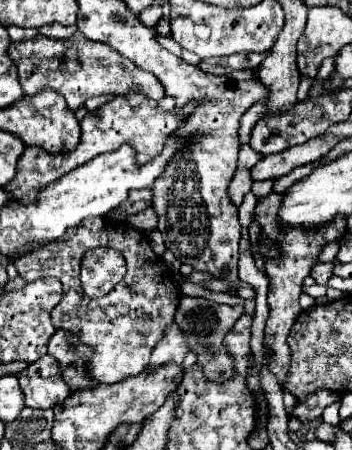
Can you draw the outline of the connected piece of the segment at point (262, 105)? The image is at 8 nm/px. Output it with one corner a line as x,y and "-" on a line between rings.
266,98
264,100
258,100
254,102
244,114
242,114
242,120
240,120
240,128
238,128
238,136
240,136
240,146
242,144
248,144
250,140
250,132
254,128
254,124
266,114

